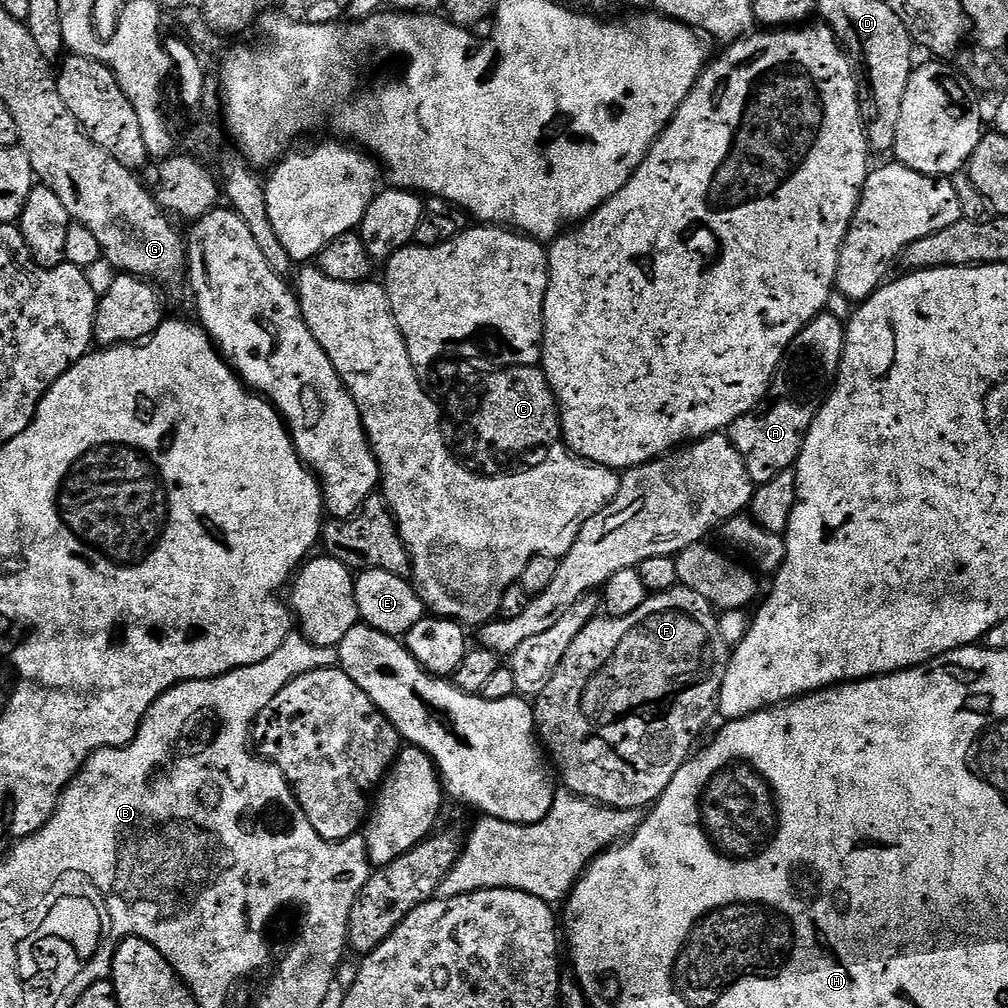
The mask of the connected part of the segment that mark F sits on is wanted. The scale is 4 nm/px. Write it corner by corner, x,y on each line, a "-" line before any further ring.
677,586
668,592
649,595
648,600
642,602
642,606
638,606
638,610
634,610
634,614
625,616
604,614
593,620
584,629
584,633
577,638
574,646
570,646
566,658
562,658
562,662
558,666
554,678
550,678
546,690
542,690
542,694
535,697
534,700
539,743
546,749
562,784
562,779
564,779
563,787
567,791
584,800
592,800
595,804
605,808
644,810
659,800
666,790
666,786
670,786
670,782
674,782
674,774
678,774
680,767
693,755
694,749
697,747
696,739
703,734
704,727
712,720
712,715
715,717
718,712
722,678
726,678
728,669
730,644
724,641
724,632
720,629
720,620
716,616
719,616
717,609
713,608
710,602
706,602
706,598
702,598
702,594
694,594
694,590

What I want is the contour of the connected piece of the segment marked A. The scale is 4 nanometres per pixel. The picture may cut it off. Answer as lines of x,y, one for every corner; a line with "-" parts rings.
821,314
811,320
801,332
790,342
790,346
784,351
784,359
780,362
780,371
772,379
772,385
768,388
768,394
756,405
752,411
738,418
726,430
726,435
732,441
732,445
742,454
742,462
746,462
746,470
750,474
753,485
759,486
770,482
770,478
778,478
778,474
789,471
800,457
800,451
804,445
806,434
828,398
832,385
836,383
836,371
840,368
842,354
844,353
845,321
836,316

